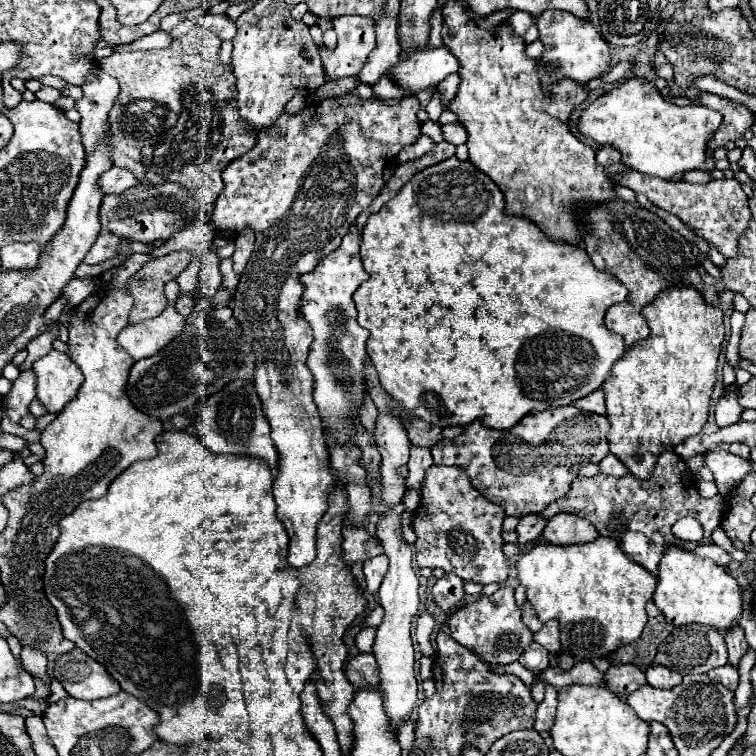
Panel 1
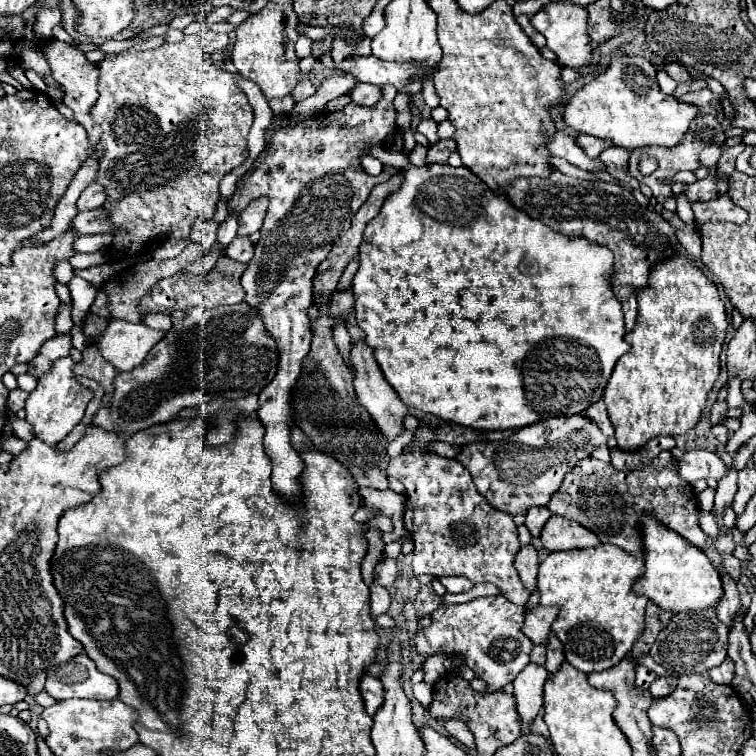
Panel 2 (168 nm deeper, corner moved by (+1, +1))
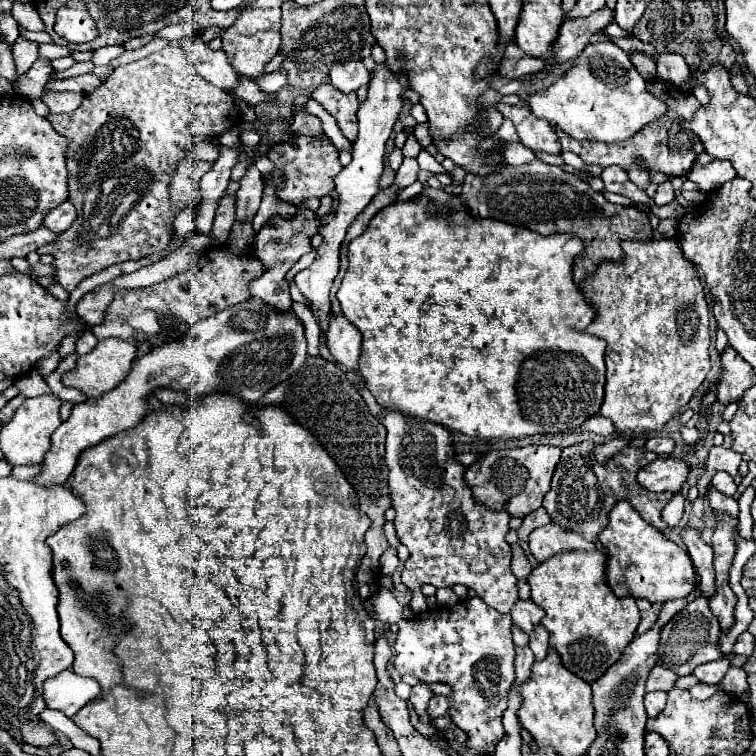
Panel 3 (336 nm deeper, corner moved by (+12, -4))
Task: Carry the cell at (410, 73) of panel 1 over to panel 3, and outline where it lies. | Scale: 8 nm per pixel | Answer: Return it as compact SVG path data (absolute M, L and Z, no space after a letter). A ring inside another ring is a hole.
M356 60L356 62L344 62L344 64L332 66L330 80L334 88L338 88L344 94L350 94L350 92L356 92L360 86L368 84L370 74L366 66L360 60Z

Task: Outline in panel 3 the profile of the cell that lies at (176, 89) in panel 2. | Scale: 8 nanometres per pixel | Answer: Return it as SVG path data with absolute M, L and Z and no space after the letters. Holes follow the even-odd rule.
M168 44L166 48L162 48L160 52L154 52L142 60L136 60L136 62L130 62L126 66L120 66L116 68L110 78L100 84L92 94L86 94L84 96L84 102L70 114L48 114L48 120L50 124L54 126L54 130L58 134L62 134L66 140L68 140L68 150L66 150L66 168L68 168L68 200L76 206L76 212L78 212L78 218L76 222L66 230L62 232L62 236L48 244L48 246L40 246L40 250L36 250L38 254L52 254L54 256L54 276L58 278L58 282L64 286L66 292L72 292L84 278L112 266L112 264L118 264L118 262L126 262L126 260L138 260L138 258L144 258L144 256L150 256L154 252L160 252L168 246L172 234L170 234L170 224L172 220L178 216L178 210L168 202L168 184L174 176L174 170L178 166L178 162L182 158L188 156L188 148L194 144L194 142L200 142L200 140L214 140L218 138L220 134L224 134L226 130L234 128L240 124L240 114L236 110L236 104L234 104L234 98L222 90L222 88L216 88L212 86L210 82L206 82L194 68L192 64L186 60L184 56L184 50L178 46L178 44Z

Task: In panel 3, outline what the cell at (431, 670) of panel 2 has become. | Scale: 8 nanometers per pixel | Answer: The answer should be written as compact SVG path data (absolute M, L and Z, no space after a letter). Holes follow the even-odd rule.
M416 684L414 688L412 688L412 692L410 692L410 702L414 704L414 708L416 708L416 712L418 712L418 716L420 716L420 722L424 722L424 724L430 724L428 722L428 718L426 718L426 704L428 704L428 700L432 698L432 692L428 690L428 686L426 684Z

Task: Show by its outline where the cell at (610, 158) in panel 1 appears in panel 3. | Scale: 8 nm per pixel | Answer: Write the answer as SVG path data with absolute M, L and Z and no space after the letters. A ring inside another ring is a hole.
M608 166L608 168L604 168L604 172L602 172L600 178L604 182L604 190L606 192L622 194L622 196L630 198L636 204L648 206L650 198L646 196L644 190L640 190L636 184L630 182L630 178L628 178L628 174L626 174L624 168L620 168L620 166Z

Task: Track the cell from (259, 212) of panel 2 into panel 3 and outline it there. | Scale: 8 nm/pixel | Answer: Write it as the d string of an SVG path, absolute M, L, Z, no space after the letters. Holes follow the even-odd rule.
M248 166L246 174L240 180L240 188L236 192L236 196L238 196L236 220L240 220L240 222L250 220L256 214L260 200L262 200L262 188L264 188L262 174L258 172L256 166Z

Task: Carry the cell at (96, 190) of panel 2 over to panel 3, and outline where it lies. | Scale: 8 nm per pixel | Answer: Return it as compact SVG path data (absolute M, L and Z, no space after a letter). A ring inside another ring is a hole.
M66 200L62 202L58 208L48 212L48 218L44 218L44 226L48 230L56 230L56 232L64 232L70 228L70 224L76 220L76 210L74 206Z

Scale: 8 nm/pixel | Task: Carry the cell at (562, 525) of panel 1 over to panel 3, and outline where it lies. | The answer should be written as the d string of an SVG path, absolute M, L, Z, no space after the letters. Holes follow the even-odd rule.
M546 524L536 528L530 534L530 552L538 562L548 560L550 556L564 552L564 550L596 550L596 546L592 546L592 542L580 538L580 534L564 530L556 524Z

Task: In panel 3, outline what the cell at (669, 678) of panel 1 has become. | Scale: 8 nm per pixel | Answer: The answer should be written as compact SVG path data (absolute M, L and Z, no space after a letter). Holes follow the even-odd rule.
M648 692L646 696L644 696L644 704L646 704L646 714L648 714L648 718L656 718L662 710L664 710L664 706L666 706L666 692Z

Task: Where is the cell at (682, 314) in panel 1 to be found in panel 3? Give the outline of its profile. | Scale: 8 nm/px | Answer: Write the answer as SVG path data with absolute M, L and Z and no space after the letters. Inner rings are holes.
M652 238L646 242L624 240L622 262L606 260L582 284L582 294L596 310L596 318L586 328L590 334L608 342L606 346L606 396L600 414L610 418L616 430L662 430L664 424L692 398L694 390L710 372L708 346L708 302L698 272L684 258L674 238Z

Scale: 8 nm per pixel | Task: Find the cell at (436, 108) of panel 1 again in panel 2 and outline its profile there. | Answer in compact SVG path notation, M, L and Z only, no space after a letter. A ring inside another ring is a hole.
M429 117L429 119L419 121L417 131L419 131L419 133L423 133L423 135L429 139L429 143L433 143L433 141L437 141L437 139L439 139L439 137L437 137L437 123L435 123L431 117Z

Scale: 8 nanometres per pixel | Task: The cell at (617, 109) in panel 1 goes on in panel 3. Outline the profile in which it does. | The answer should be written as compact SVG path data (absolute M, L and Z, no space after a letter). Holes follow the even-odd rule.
M614 42L588 44L572 68L564 72L548 88L536 90L528 96L530 110L576 140L616 142L626 140L642 130L648 122L666 114L666 104L652 96L646 80L636 72L630 56ZM592 136L592 138L584 138Z

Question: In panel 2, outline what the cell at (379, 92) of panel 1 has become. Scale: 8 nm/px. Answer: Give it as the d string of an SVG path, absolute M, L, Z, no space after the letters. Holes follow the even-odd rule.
M357 83L351 89L351 99L357 105L375 105L381 99L381 87L367 85L367 83Z

